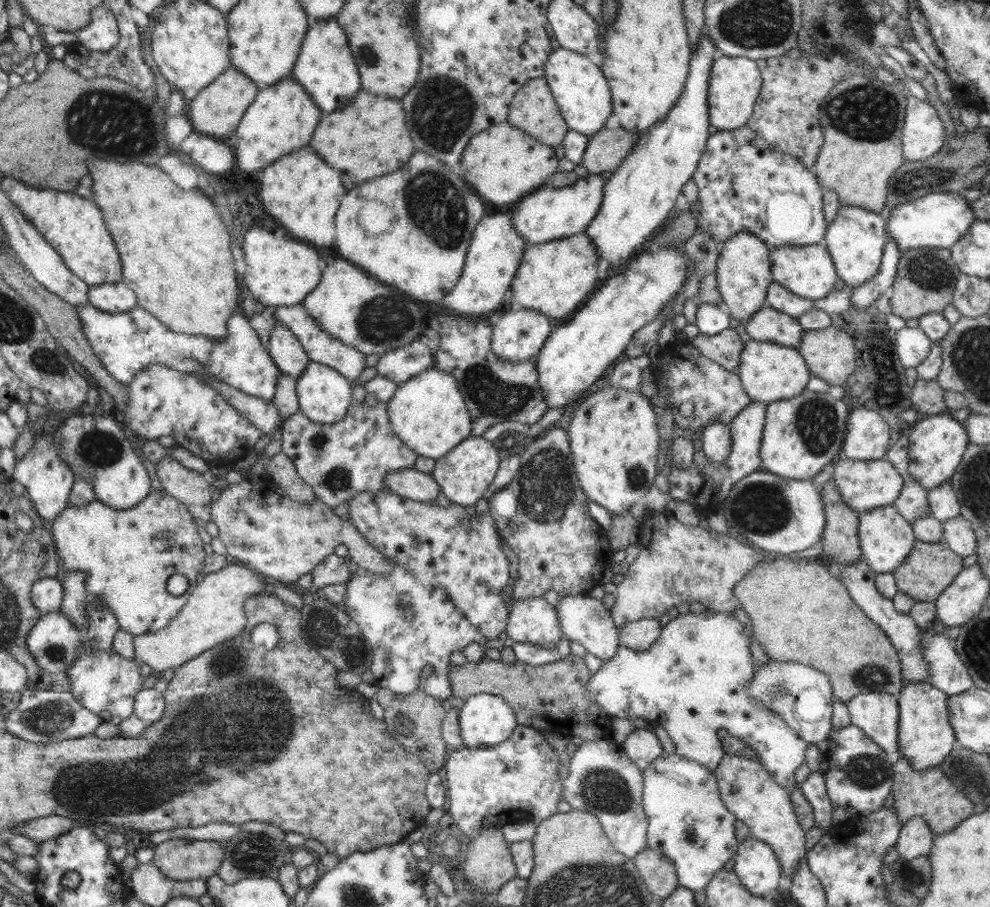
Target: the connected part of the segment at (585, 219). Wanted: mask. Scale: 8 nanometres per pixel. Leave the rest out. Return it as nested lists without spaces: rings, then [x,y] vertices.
[[[590,173],[588,178],[578,178],[575,183],[567,187],[543,186],[532,194],[522,197],[520,204],[510,213],[514,229],[526,241],[526,246],[544,244],[585,232],[600,210],[605,183],[601,174]]]

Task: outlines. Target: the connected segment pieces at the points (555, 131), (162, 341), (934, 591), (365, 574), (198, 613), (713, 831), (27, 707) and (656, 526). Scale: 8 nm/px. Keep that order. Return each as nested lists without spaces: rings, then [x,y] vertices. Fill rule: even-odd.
[[[543,76],[529,80],[519,88],[512,100],[507,122],[524,131],[524,133],[528,133],[528,135],[539,140],[542,144],[547,144],[554,148],[564,141],[569,130],[560,113],[558,103],[554,101],[550,87]]]
[[[76,306],[82,332],[94,354],[114,380],[128,385],[140,371],[152,364],[165,364],[180,372],[200,378],[203,366],[210,375],[246,394],[270,403],[280,380],[280,368],[266,353],[257,332],[250,327],[249,318],[237,313],[227,320],[228,334],[219,341],[204,335],[172,332],[153,314],[138,306],[128,312],[108,313],[92,306]]]
[[[916,539],[906,560],[892,573],[897,591],[911,596],[918,602],[935,602],[940,594],[954,581],[963,569],[963,557],[958,556],[944,540],[937,543],[922,542]]]
[[[386,560],[391,564],[388,577],[380,577],[358,567],[356,572],[350,573],[348,583],[344,583],[346,601],[344,602],[345,614],[358,624],[362,635],[372,652],[371,671],[374,675],[373,685],[379,688],[389,688],[393,693],[400,695],[412,694],[416,690],[423,690],[438,701],[443,701],[452,695],[448,669],[450,656],[453,652],[464,651],[471,643],[489,645],[478,629],[470,624],[466,618],[454,607],[448,591],[444,587],[426,585],[416,580],[412,571],[408,571],[402,564]]]
[[[225,565],[219,572],[208,574],[202,582],[196,584],[188,601],[178,612],[171,624],[156,632],[156,634],[134,636],[135,661],[148,664],[151,670],[161,674],[168,668],[175,669],[218,646],[240,636],[246,626],[244,608],[246,600],[254,595],[266,594],[264,578],[251,567],[240,565]]]
[[[664,751],[643,770],[642,804],[648,817],[647,848],[665,854],[674,863],[681,886],[692,891],[704,890],[712,876],[736,854],[739,843],[734,823],[737,818],[722,802],[714,772],[699,762]]]
[[[54,689],[21,691],[16,710],[5,716],[6,731],[28,742],[54,743],[66,739],[82,738],[92,735],[103,722],[100,717],[86,709],[70,691],[58,692]]]
[[[647,508],[638,535],[638,557],[629,566],[624,580],[616,586],[616,602],[609,611],[618,628],[641,618],[659,620],[670,609],[685,609],[695,602],[702,603],[707,610],[733,615],[736,609],[742,609],[734,595],[736,584],[744,580],[755,564],[769,556],[727,534],[680,523],[669,510],[656,512]]]

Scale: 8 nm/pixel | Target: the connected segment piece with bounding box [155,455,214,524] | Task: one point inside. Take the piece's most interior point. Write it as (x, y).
(193, 489)

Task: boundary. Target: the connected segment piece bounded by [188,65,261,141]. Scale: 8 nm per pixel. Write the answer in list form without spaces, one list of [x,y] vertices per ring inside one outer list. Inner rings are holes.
[[[230,65],[214,82],[201,88],[193,101],[189,101],[188,116],[194,131],[212,138],[234,137],[238,124],[241,122],[248,106],[252,104],[261,91],[253,80],[250,80],[235,66]]]

